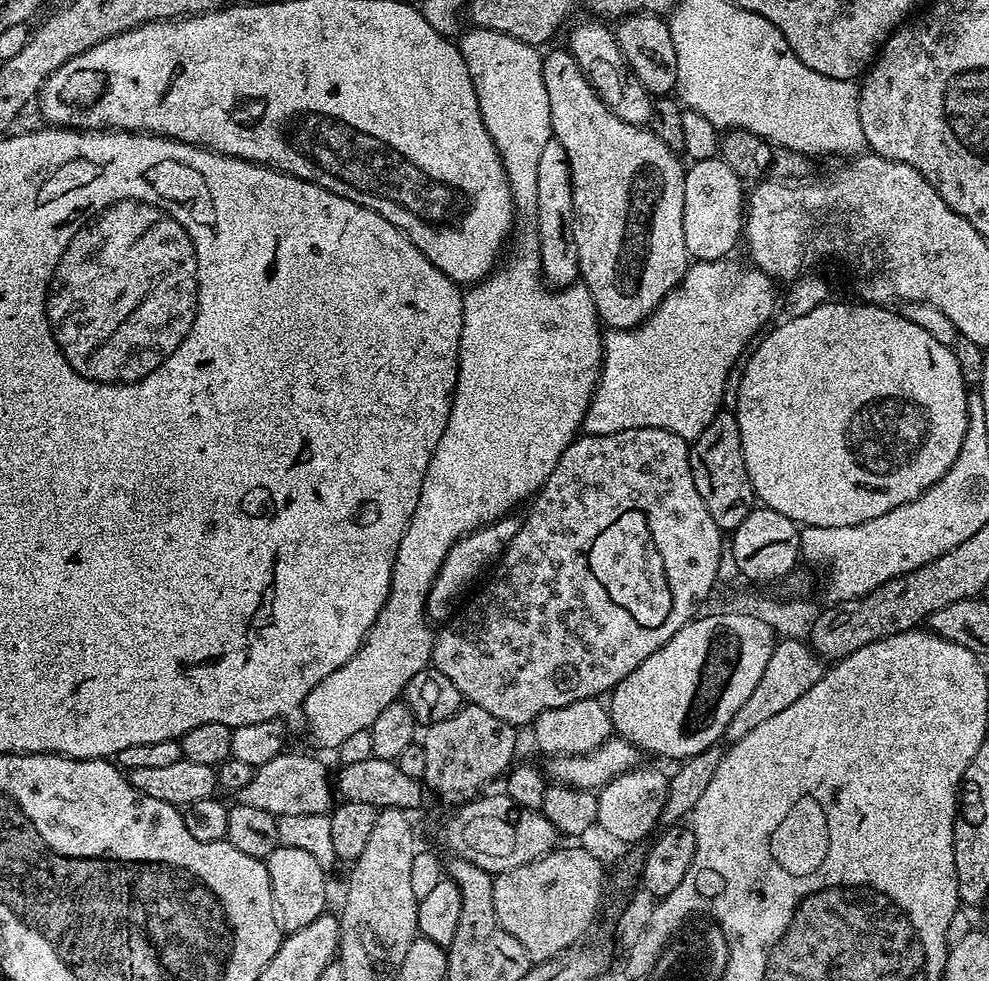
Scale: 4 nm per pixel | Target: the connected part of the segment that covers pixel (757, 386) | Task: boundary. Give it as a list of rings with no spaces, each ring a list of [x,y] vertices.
[[[867,302],[832,303],[819,304],[810,310],[810,314],[785,319],[785,324],[778,325],[764,341],[761,339],[751,349],[752,357],[750,352],[743,361],[744,373],[736,388],[734,411],[742,438],[746,474],[750,474],[755,499],[763,507],[778,510],[778,514],[786,514],[786,518],[805,528],[853,528],[862,522],[870,522],[870,518],[878,518],[878,514],[886,514],[906,502],[917,500],[934,482],[944,477],[946,470],[950,470],[958,450],[962,448],[962,438],[968,425],[969,389],[964,388],[964,372],[951,347],[941,344],[922,326],[908,321],[891,307]]]

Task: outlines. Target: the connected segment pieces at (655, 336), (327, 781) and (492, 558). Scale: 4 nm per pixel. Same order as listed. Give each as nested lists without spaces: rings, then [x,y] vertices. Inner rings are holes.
[[[725,258],[689,263],[688,272],[680,279],[678,286],[662,298],[660,305],[644,321],[633,328],[614,328],[603,333],[604,359],[600,361],[600,381],[596,383],[582,425],[587,435],[618,434],[622,430],[635,428],[661,428],[691,442],[702,434],[702,430],[721,411],[724,387],[728,384],[728,375],[736,359],[738,364],[749,345],[757,339],[756,331],[778,308],[778,300],[776,304],[776,296],[772,293],[772,278],[759,270],[747,272],[734,261]]]
[[[285,750],[256,769],[250,783],[242,786],[238,800],[246,806],[258,806],[258,810],[266,810],[277,818],[286,814],[327,813],[334,804],[334,780],[318,757]]]
[[[509,514],[492,524],[485,524],[483,528],[475,528],[469,536],[463,536],[456,545],[446,554],[434,582],[430,586],[428,607],[426,615],[429,621],[447,622],[452,619],[461,603],[460,595],[479,578],[485,575],[484,567],[495,565],[500,555],[504,553],[504,545],[518,534],[520,520],[515,515]],[[484,572],[484,573],[483,573]],[[460,600],[460,601],[459,601]],[[457,603],[457,604],[456,604]]]

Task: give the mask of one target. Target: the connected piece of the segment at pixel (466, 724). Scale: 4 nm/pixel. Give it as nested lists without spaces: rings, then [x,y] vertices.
[[[465,703],[450,718],[423,729],[422,743],[426,750],[424,780],[429,785],[432,783],[437,794],[451,806],[467,804],[481,795],[491,780],[499,781],[517,759],[516,732],[513,725],[502,722],[502,718],[494,718],[494,714],[482,710],[482,706]]]

